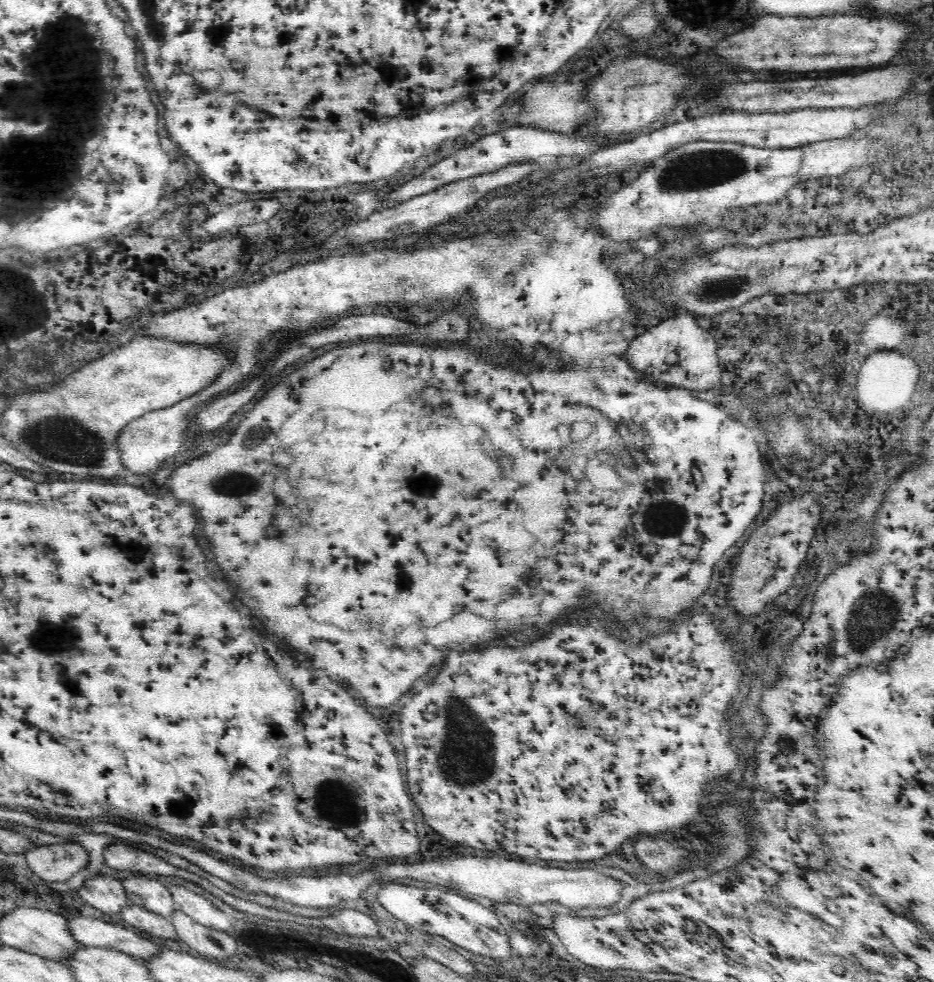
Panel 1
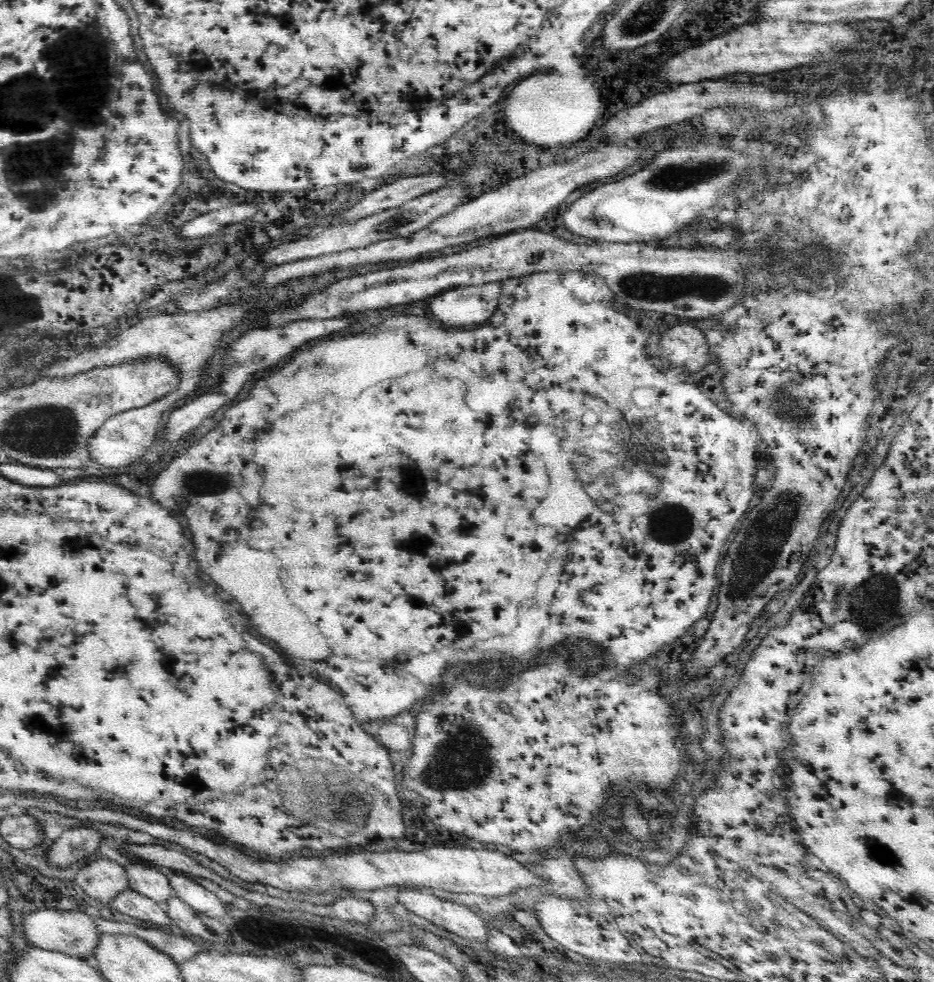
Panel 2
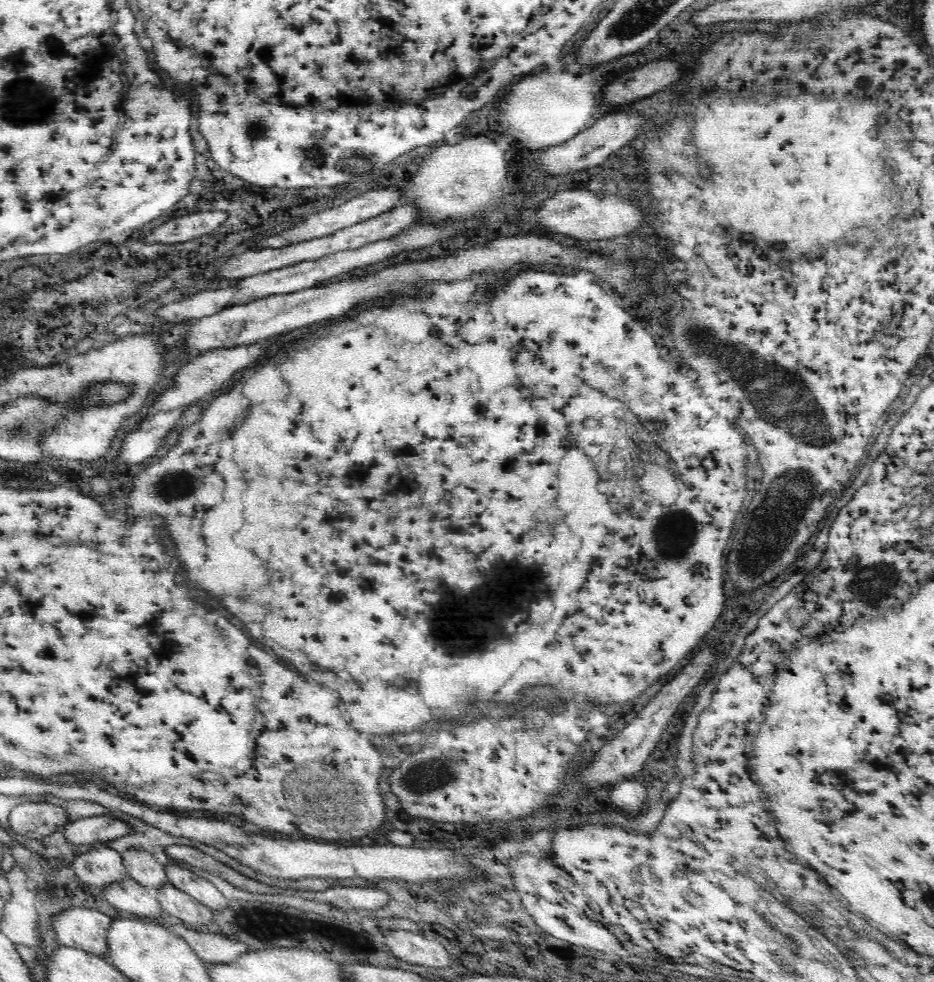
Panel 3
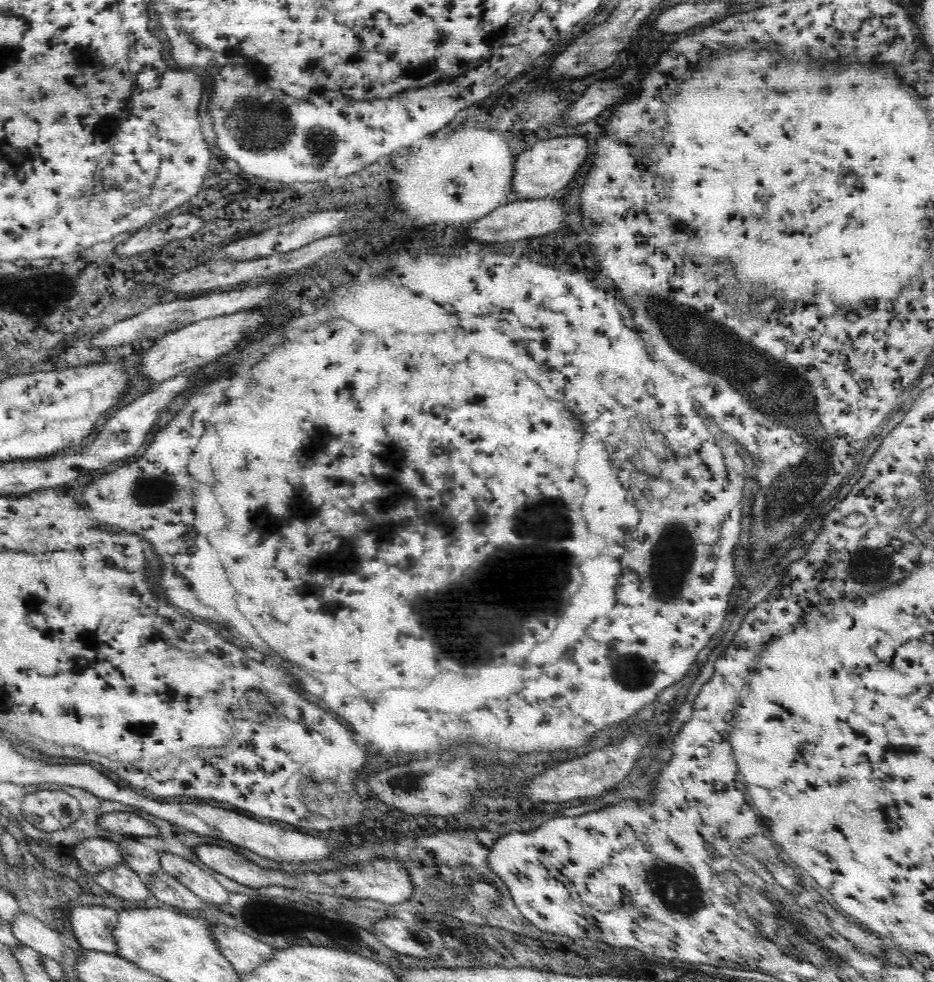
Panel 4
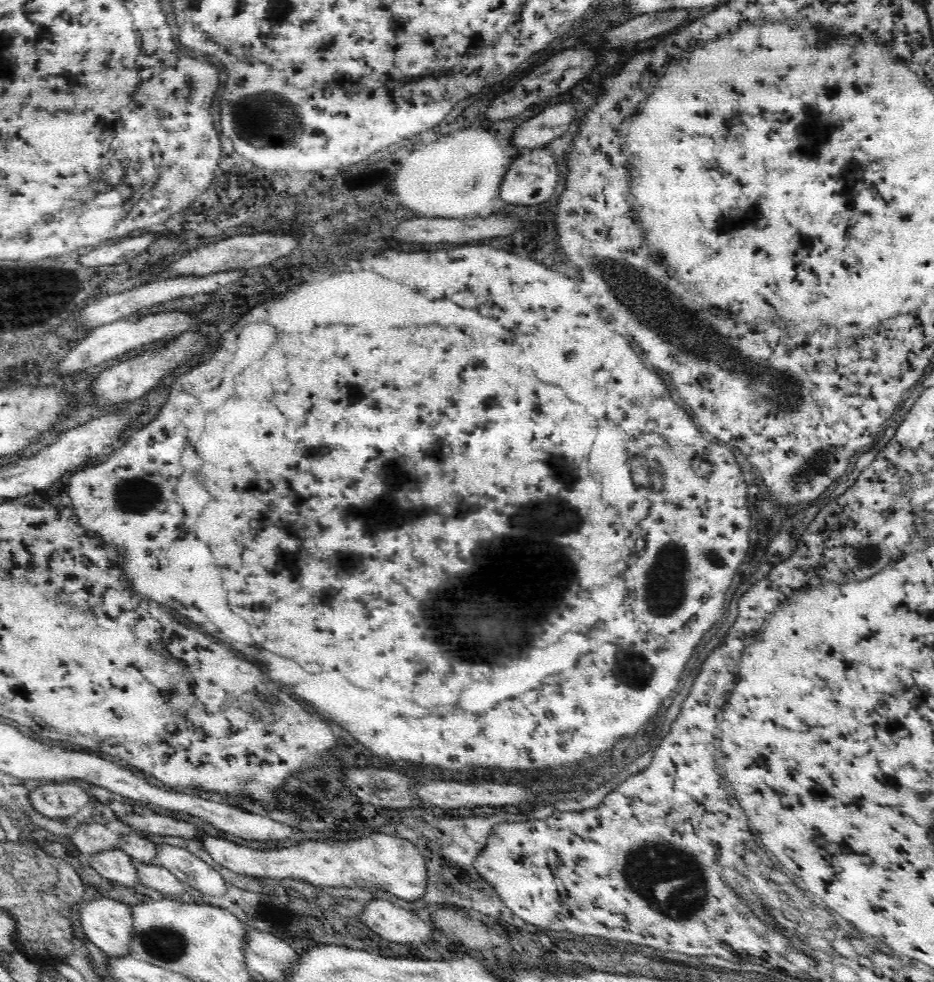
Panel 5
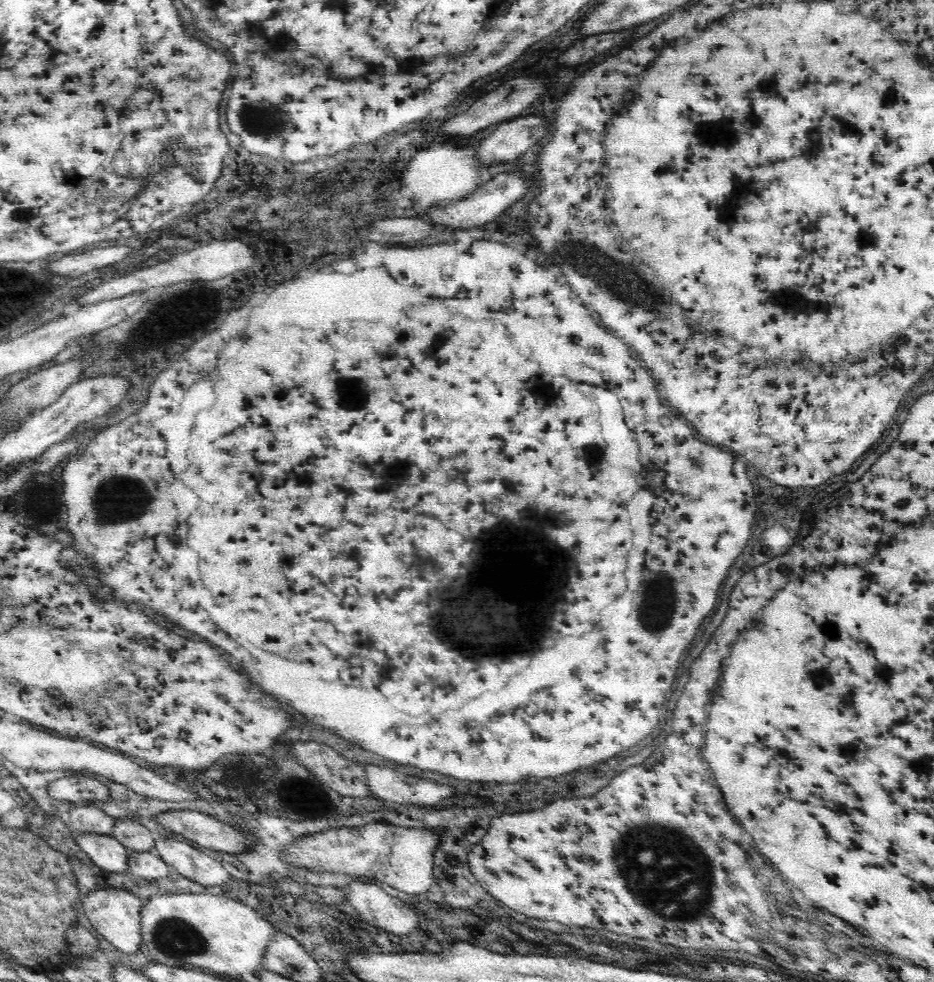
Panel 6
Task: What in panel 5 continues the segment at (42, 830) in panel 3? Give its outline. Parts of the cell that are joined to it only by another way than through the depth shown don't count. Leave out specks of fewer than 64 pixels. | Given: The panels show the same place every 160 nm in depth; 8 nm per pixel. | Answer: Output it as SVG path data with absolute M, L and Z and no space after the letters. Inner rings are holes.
M46 784L30 792L32 806L46 818L61 821L77 815L90 796L74 784Z

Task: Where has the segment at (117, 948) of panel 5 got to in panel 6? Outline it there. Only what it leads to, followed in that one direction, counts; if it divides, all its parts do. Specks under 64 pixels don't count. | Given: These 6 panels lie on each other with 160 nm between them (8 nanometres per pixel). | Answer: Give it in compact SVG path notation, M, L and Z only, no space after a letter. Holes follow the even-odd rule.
M108 888L108 890L98 890L98 892L88 894L83 899L83 903L86 917L90 920L92 927L113 946L115 952L126 955L141 953L141 909L143 903L140 898L130 892L124 892L124 890Z

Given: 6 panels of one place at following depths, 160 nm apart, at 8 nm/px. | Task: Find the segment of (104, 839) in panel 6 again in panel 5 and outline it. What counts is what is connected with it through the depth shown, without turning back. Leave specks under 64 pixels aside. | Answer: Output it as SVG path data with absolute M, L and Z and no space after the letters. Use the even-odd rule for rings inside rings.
M120 848L92 855L90 863L105 880L118 882L126 889L139 886L137 863Z

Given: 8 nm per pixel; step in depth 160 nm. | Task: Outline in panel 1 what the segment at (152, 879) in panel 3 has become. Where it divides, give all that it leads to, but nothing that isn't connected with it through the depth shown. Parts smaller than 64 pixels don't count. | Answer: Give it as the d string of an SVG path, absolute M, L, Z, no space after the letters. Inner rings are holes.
M131 877L123 881L129 905L136 904L163 918L171 918L177 911L176 904L166 886L146 877Z

